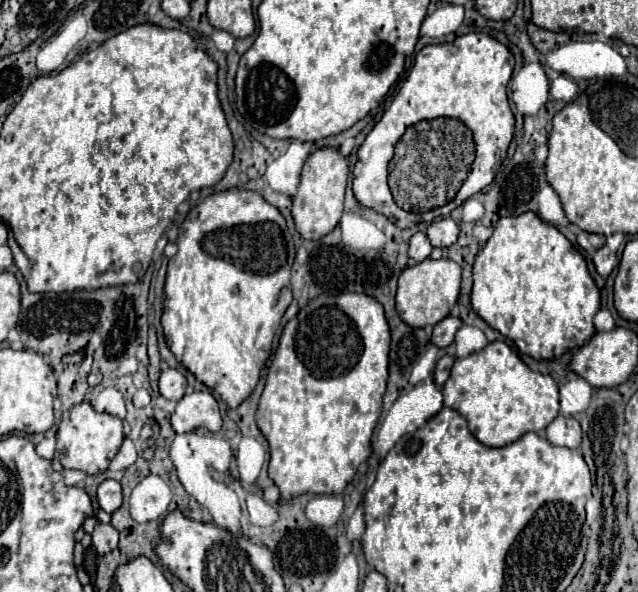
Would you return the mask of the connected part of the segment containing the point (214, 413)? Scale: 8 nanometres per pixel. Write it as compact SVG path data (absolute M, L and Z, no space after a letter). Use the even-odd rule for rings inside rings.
M192 392L178 400L172 412L172 428L176 434L192 432L196 428L208 428L218 432L222 428L222 416L218 404L210 392Z

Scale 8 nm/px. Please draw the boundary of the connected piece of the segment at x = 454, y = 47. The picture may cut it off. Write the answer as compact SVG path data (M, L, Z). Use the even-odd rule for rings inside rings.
M480 32L460 36L448 44L424 46L416 54L414 66L394 96L390 108L382 114L380 122L370 130L358 150L358 160L352 170L352 190L356 200L366 208L384 214L396 226L410 228L418 222L432 222L437 217L448 216L456 206L488 186L494 180L494 174L498 172L514 136L514 114L506 96L512 68L514 56L510 50ZM439 117L458 119L472 128L472 136L476 136L476 160L472 162L472 172L468 172L468 180L464 180L456 198L418 218L412 212L400 212L388 186L388 165L396 144L409 126Z

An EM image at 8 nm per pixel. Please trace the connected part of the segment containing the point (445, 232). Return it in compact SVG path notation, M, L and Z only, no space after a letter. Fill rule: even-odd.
M448 216L448 218L442 218L442 220L434 220L430 226L428 226L428 238L434 246L440 246L440 248L448 248L452 246L456 240L458 240L458 224Z

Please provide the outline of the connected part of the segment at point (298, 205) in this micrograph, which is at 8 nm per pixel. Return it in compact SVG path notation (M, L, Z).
M322 148L308 156L298 194L292 198L294 204L294 224L304 240L320 240L338 226L344 208L344 190L348 182L348 160L336 148Z

